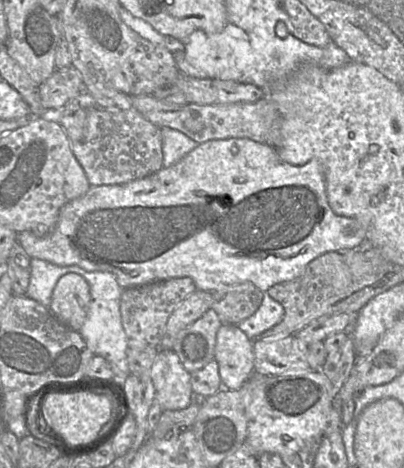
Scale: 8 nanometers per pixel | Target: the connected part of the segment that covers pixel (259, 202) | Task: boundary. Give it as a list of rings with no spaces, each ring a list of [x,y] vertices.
[[[229,138],[200,143],[176,164],[147,177],[124,184],[91,186],[83,195],[62,208],[53,229],[46,236],[38,237],[30,231],[23,231],[18,233],[16,241],[30,258],[38,258],[59,266],[78,266],[86,271],[110,272],[123,289],[172,278],[190,277],[201,291],[213,292],[227,285],[250,282],[266,292],[274,285],[300,276],[312,260],[324,253],[355,249],[361,243],[364,233],[365,229],[357,219],[337,215],[331,209],[323,167],[318,160],[292,165],[283,162],[276,148],[268,144],[248,138]]]

